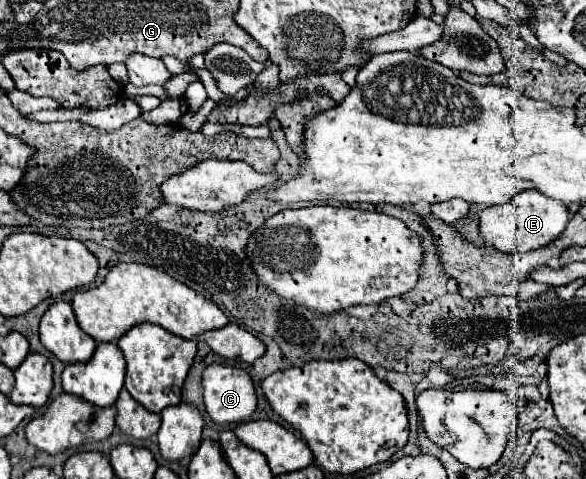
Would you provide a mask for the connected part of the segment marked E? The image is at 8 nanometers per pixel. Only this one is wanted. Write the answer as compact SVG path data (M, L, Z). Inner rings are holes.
M526 190L516 194L508 204L484 208L480 212L480 236L484 238L486 246L506 254L518 254L550 244L556 236L562 234L568 222L570 214L562 202L556 202L554 198L548 198L536 190Z

